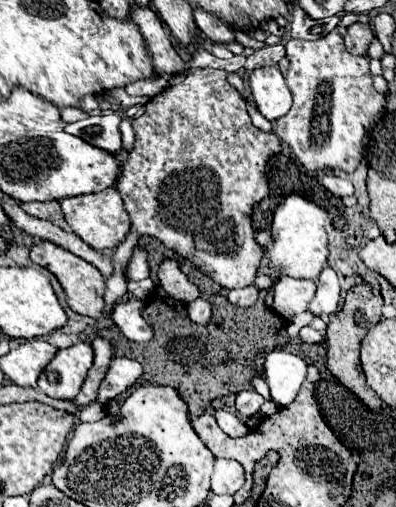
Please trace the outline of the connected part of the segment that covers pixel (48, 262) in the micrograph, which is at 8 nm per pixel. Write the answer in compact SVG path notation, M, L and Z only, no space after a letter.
M40 240L38 244L34 244L30 248L30 260L38 266L48 268L58 282L62 284L64 292L66 292L66 302L68 306L82 316L90 316L90 318L100 318L104 314L104 288L106 288L106 280L100 274L98 268L94 268L90 262L78 258L76 254L64 250L62 246L56 246L48 240Z

